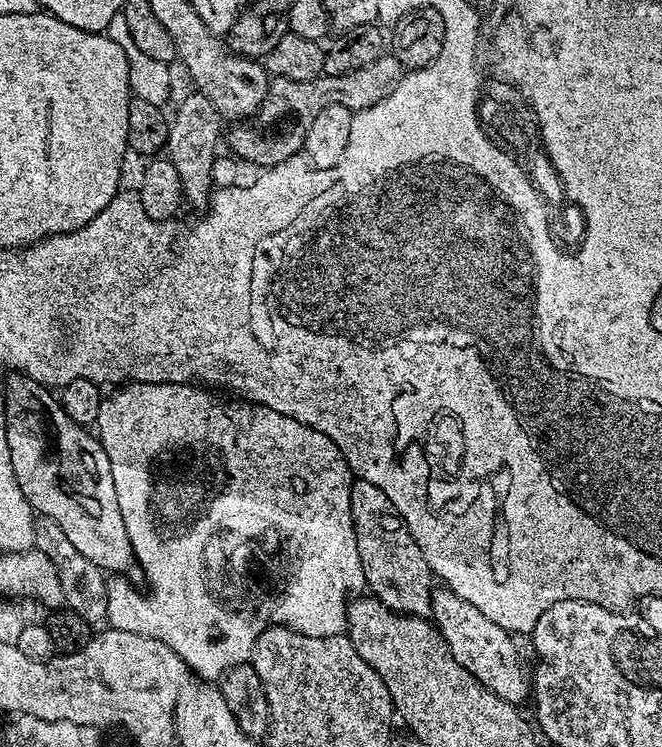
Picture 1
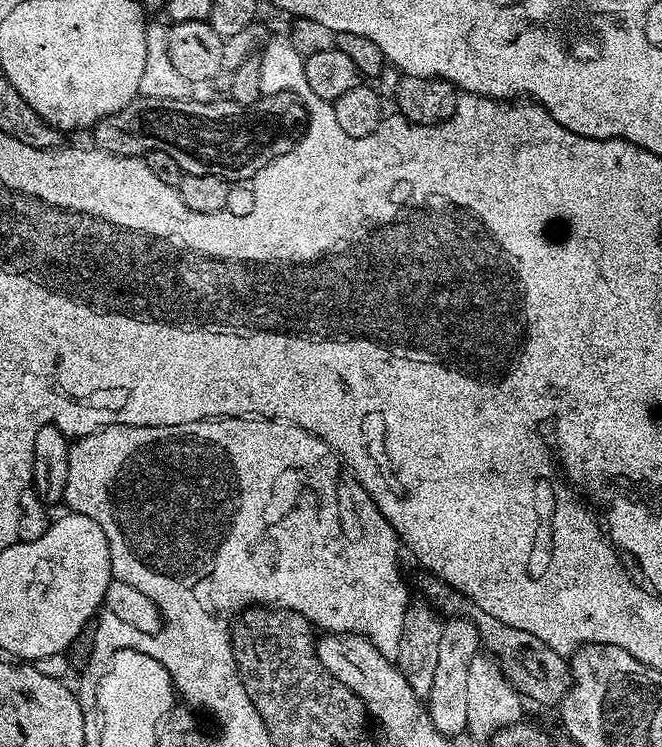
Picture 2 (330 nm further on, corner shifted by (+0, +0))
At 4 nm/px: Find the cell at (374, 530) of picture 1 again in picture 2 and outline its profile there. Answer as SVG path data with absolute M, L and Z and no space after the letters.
M424 574L420 580L419 595L427 600L441 617L463 618L474 622L487 655L493 657L500 665L502 674L516 687L525 701L533 700L536 704L552 706L558 706L563 702L568 687L572 685L572 669L569 661L561 653L550 650L550 646L546 646L542 638L534 638L534 634L529 634L527 630L518 630L514 626L506 626L506 622L498 622L498 618L486 614L486 610L479 608L473 600L454 590L437 576Z

